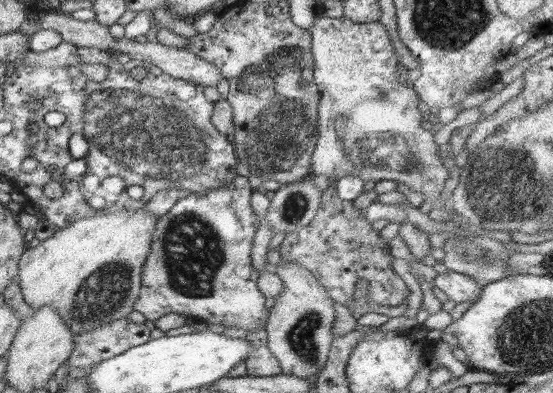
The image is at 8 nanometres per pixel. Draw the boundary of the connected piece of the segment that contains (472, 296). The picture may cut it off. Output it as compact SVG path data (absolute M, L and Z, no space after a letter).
M448 270L445 273L437 273L432 284L447 294L449 301L459 304L463 302L477 302L483 286L477 283L469 275L464 275Z

